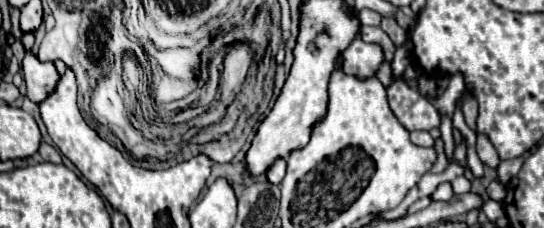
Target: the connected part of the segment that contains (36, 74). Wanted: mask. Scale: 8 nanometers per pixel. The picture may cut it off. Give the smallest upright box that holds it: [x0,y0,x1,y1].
[20,34,60,104]

